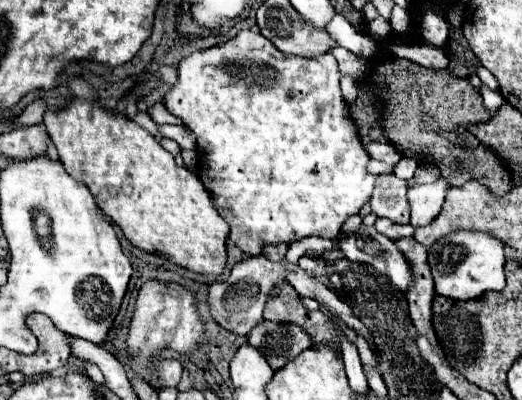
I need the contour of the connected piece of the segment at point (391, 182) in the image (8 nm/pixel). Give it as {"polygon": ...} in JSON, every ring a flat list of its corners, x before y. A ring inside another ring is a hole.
{"polygon":[[392,172,376,178,376,190,370,198,372,212,382,218,390,218,392,222,406,224,410,222,410,206,406,196,406,182,396,178]]}

